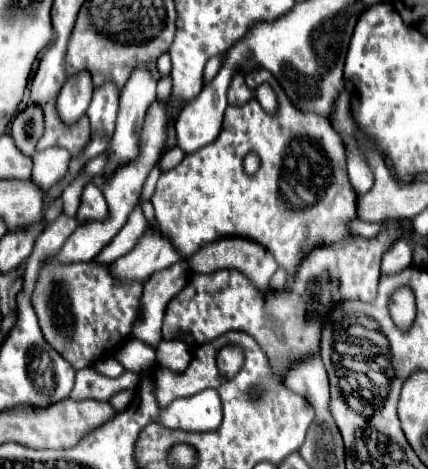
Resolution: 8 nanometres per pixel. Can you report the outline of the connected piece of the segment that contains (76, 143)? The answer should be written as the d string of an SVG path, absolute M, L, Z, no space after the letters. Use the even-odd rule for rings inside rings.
M48 103L44 107L44 127L46 127L46 131L38 141L40 149L58 145L58 147L68 149L72 155L78 155L90 139L90 121L88 121L88 117L82 117L74 125L66 125L58 119L52 103Z

